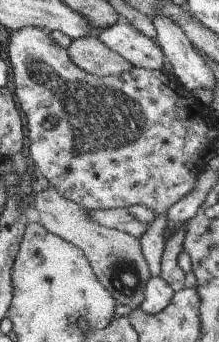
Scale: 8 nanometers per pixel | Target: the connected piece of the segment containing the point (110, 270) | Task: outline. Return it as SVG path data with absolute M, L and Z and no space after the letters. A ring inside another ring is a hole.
M49 187L46 191L37 188L35 199L30 197L31 207L39 213L39 223L51 233L62 237L69 243L79 247L91 263L93 273L101 281L117 304L128 305L131 308L140 307L143 303L146 283L151 277L147 257L143 255L140 241L115 228L106 228L89 219L89 213L78 203L69 201L55 188Z

